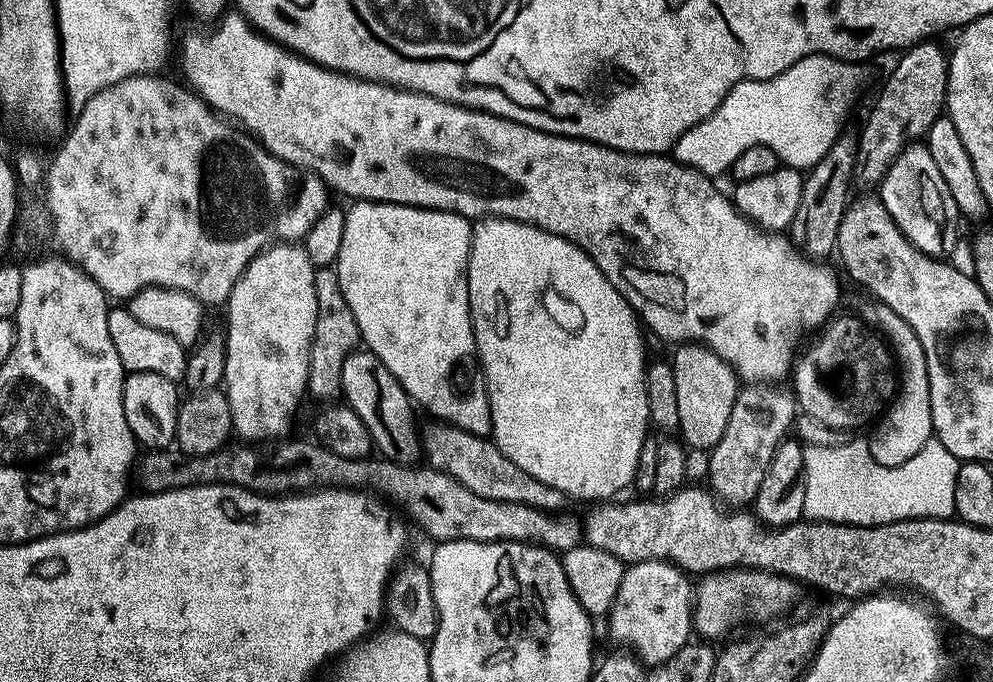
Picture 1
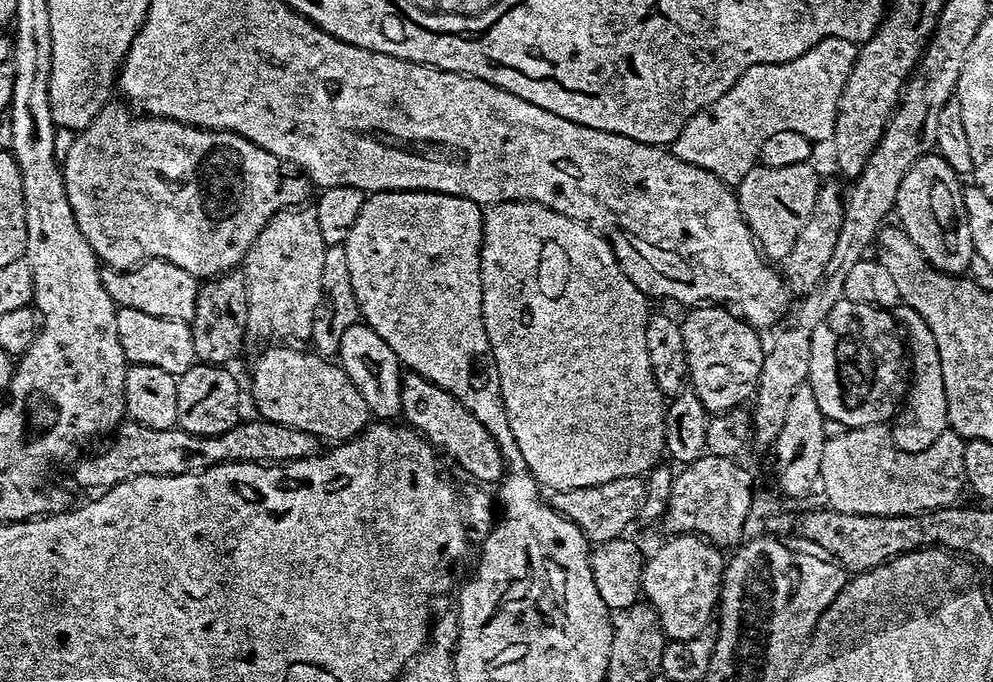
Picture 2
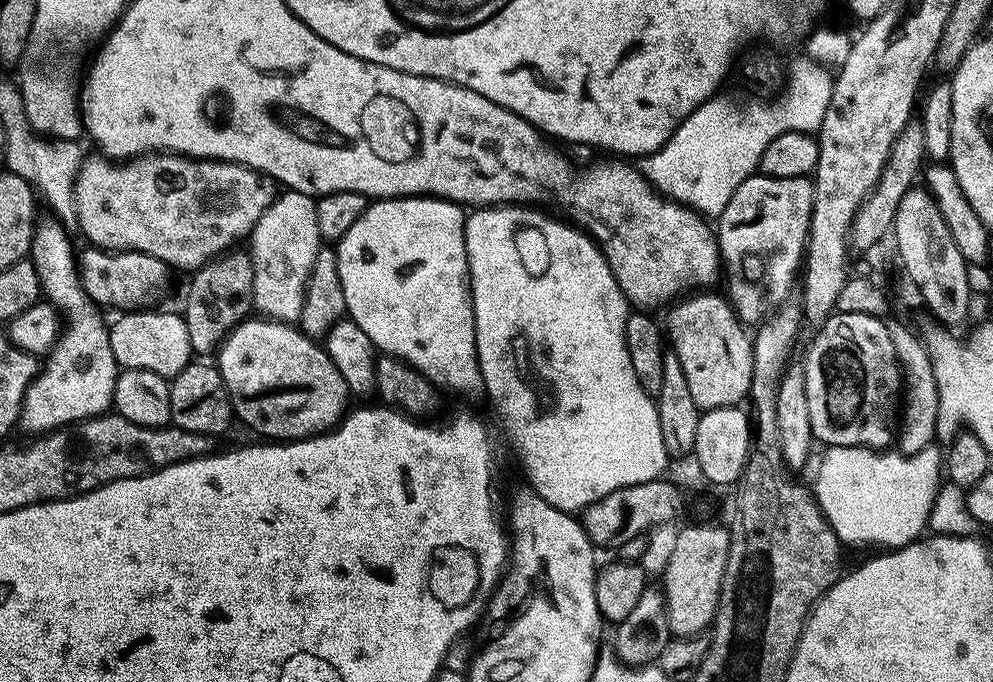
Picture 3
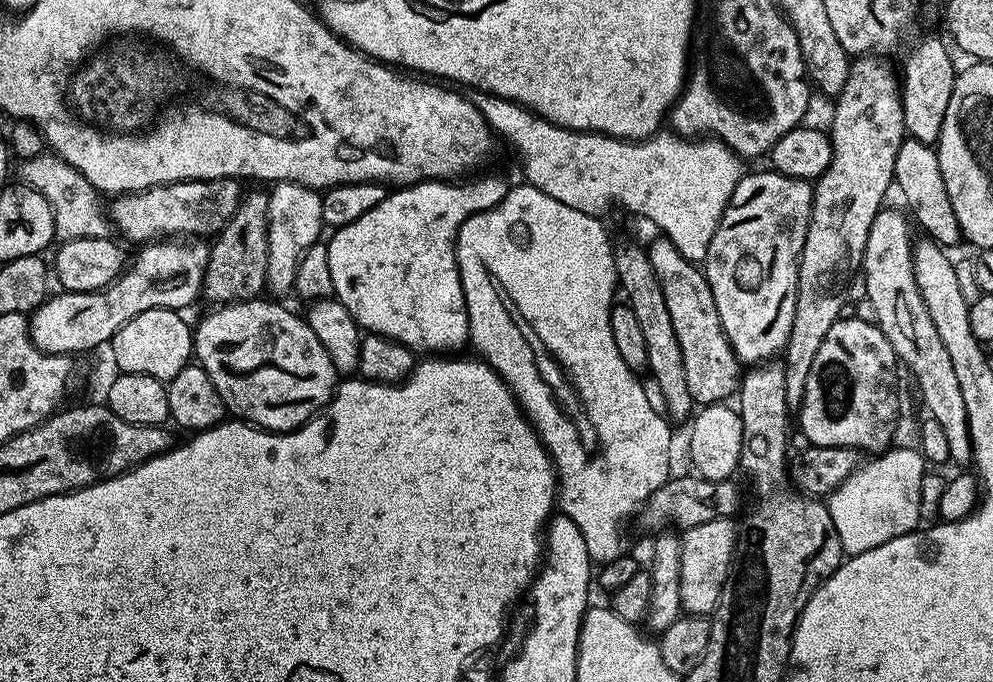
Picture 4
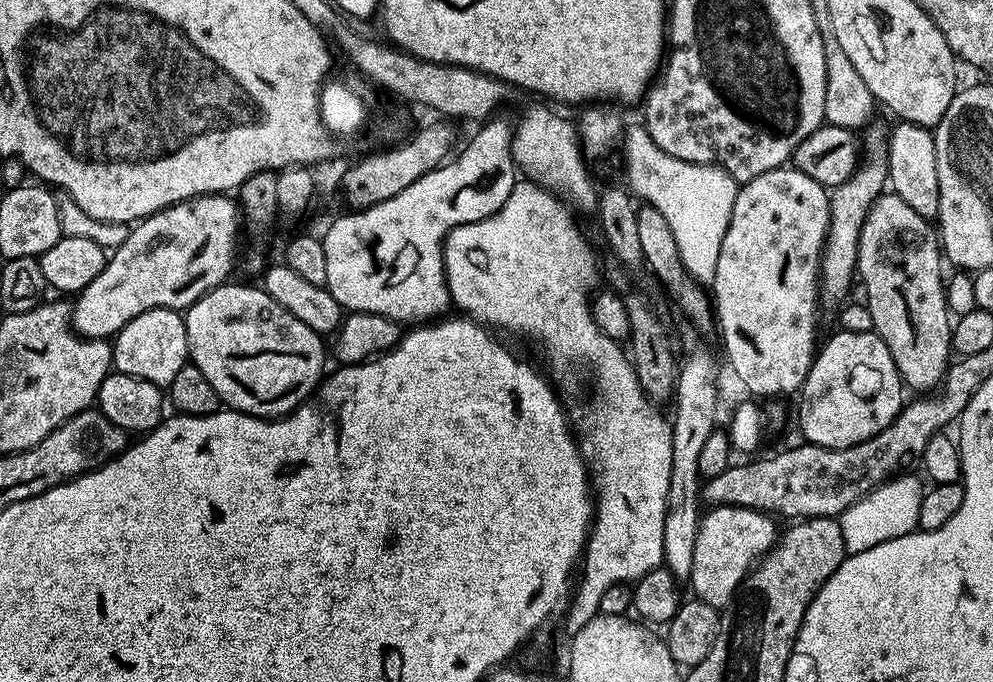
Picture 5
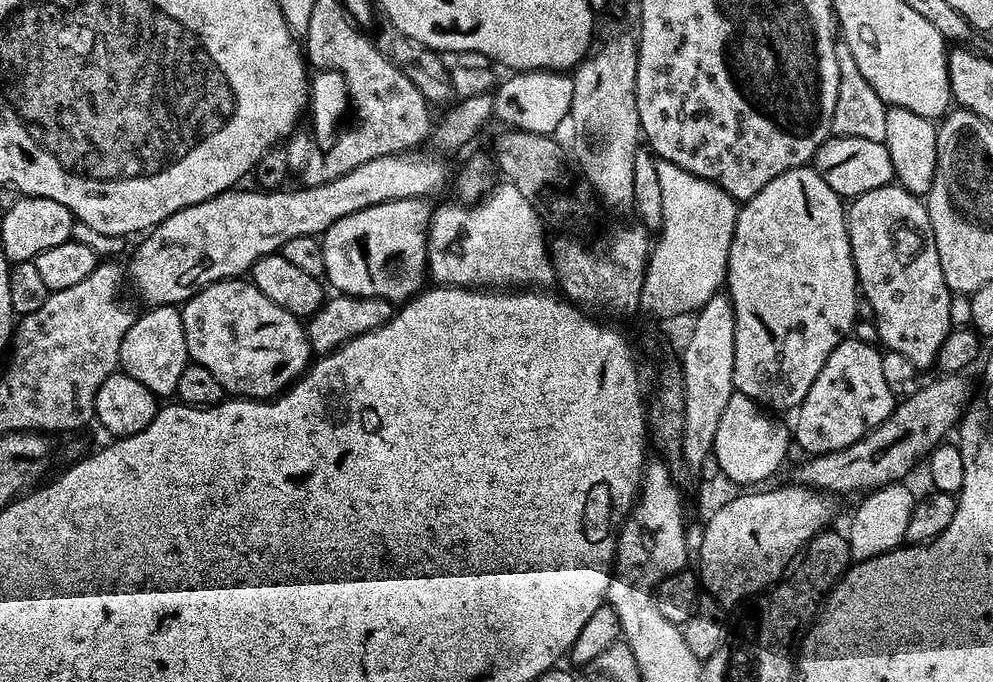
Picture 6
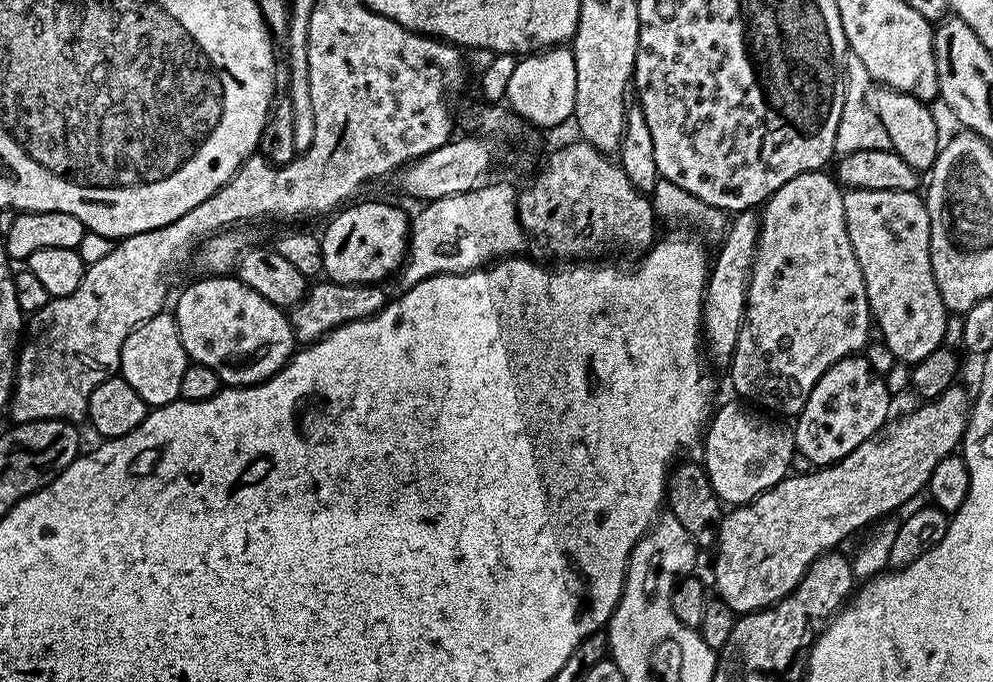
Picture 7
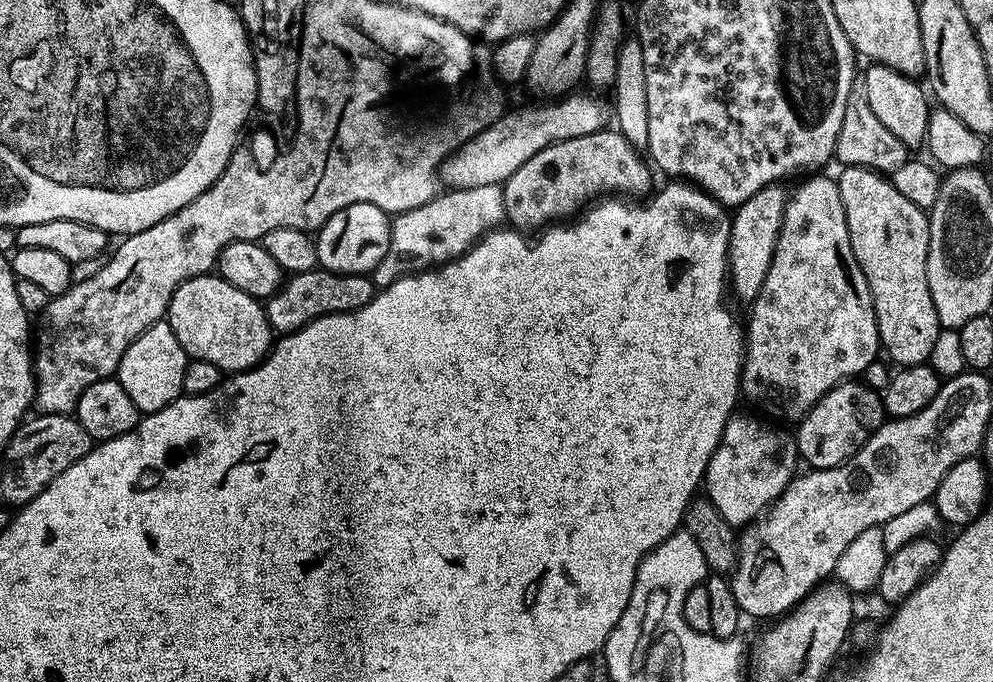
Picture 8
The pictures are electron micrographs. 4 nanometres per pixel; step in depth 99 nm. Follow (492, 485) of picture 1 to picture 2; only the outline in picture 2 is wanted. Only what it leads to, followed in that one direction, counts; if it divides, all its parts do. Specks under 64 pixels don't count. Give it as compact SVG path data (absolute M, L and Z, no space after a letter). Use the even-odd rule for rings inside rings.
M412 382L400 392L400 412L404 420L425 440L433 444L448 460L456 463L460 472L465 472L480 484L495 485L505 471L500 461L500 452L491 444L489 437L482 434L480 424L469 416L455 400L433 390L422 382Z

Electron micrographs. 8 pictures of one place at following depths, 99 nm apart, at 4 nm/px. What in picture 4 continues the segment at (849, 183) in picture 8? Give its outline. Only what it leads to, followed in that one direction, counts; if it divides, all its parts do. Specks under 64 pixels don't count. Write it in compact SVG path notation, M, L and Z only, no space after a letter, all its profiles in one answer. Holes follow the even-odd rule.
M891 206L885 207L874 218L870 234L866 238L862 277L864 276L864 284L868 287L868 300L872 303L871 315L876 327L882 330L896 352L897 361L912 371L912 376L920 387L920 396L928 407L927 415L941 424L949 443L949 461L952 464L971 465L974 460L972 435L968 429L966 402L962 402L960 379L958 374L954 374L954 362L950 362L950 354L946 354L946 346L942 346L938 330L934 330L926 302L922 302L922 294L914 276L913 225L909 217L901 212L895 212Z

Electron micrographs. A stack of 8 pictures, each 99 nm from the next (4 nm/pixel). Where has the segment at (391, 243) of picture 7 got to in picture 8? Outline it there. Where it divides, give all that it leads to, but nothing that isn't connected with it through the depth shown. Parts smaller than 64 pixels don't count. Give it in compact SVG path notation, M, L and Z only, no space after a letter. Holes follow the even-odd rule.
M355 204L335 212L315 233L319 267L342 274L372 274L383 265L390 246L392 222L378 206Z

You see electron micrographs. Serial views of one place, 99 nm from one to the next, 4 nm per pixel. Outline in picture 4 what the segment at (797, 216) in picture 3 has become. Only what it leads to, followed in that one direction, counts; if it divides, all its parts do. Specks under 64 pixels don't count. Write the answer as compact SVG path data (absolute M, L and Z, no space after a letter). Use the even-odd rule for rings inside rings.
M767 170L768 172L756 172L753 176L741 175L738 186L722 214L720 224L716 227L714 238L708 247L706 258L702 261L704 277L708 279L710 290L714 294L714 306L718 306L718 318L722 322L722 330L730 342L736 356L745 365L755 366L761 362L771 361L779 357L788 347L790 332L794 326L794 310L796 309L796 287L798 286L798 270L800 269L800 255L802 246L806 242L806 230L812 213L812 190L813 185L807 180L795 180L789 176L783 176L781 172Z

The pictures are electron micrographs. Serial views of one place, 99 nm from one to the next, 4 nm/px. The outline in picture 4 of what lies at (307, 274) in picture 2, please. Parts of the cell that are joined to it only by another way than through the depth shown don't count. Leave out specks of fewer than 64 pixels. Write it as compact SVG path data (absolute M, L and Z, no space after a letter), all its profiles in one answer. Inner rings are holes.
M282 180L271 185L268 192L268 257L266 258L266 278L268 279L266 288L272 292L291 293L296 287L296 275L298 266L310 250L321 239L320 228L325 227L322 218L321 193L314 188L307 188L305 184L296 184L292 180Z

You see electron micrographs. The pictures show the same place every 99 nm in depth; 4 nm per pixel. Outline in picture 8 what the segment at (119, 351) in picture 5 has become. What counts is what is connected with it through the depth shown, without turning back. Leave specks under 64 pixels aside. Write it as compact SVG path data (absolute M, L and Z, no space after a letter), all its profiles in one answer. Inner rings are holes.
M167 319L159 320L154 326L142 330L142 334L138 334L138 338L126 346L126 354L122 354L115 379L119 380L122 390L130 394L130 402L134 402L141 414L157 412L184 392L182 378L189 359L188 352L182 342L178 342L178 334L174 334Z

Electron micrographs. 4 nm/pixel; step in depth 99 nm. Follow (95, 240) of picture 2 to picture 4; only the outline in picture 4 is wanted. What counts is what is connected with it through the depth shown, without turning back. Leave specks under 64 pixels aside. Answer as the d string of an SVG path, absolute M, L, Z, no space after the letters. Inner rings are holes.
M183 180L177 184L154 184L145 192L130 192L111 201L110 220L115 231L128 240L159 242L165 238L212 238L228 224L240 204L241 181Z

